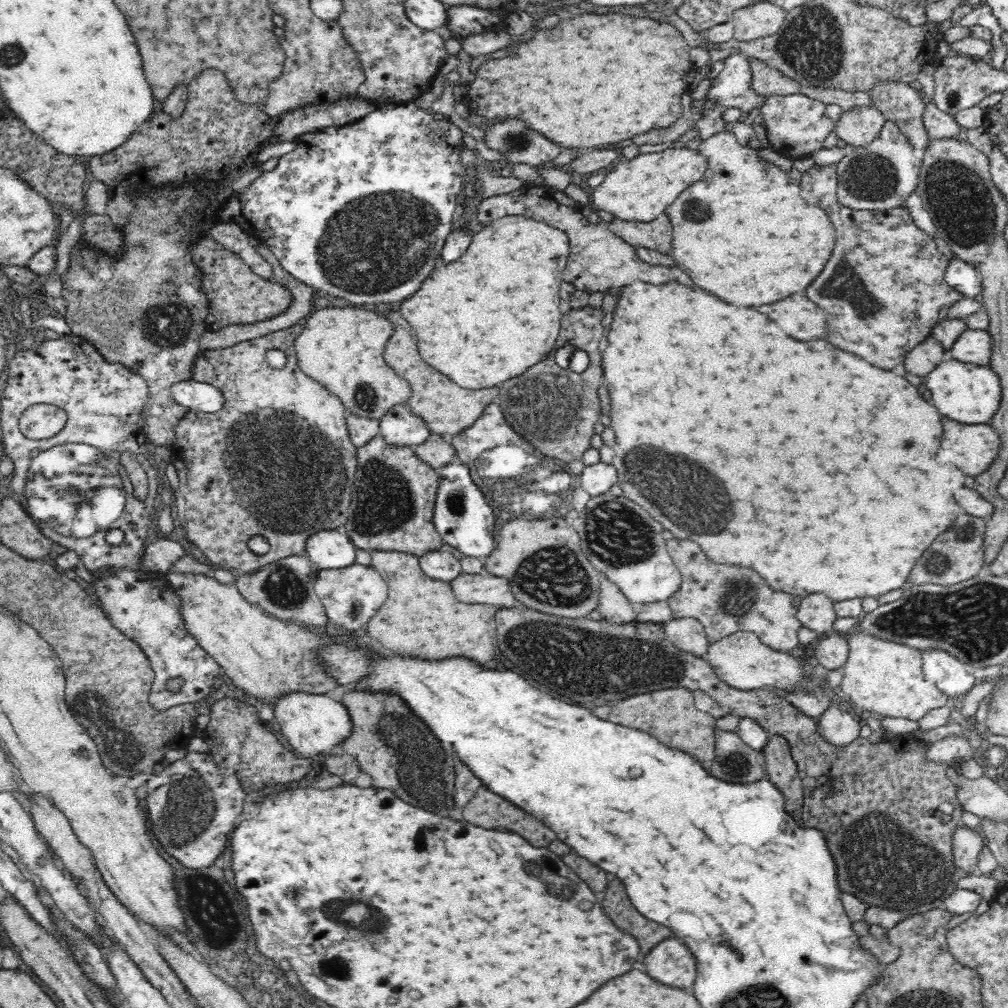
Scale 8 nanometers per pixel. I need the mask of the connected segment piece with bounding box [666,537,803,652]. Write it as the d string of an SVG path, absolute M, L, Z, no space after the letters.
M676 537L666 541L666 548L682 576L680 588L668 598L674 619L692 617L698 619L705 628L709 643L720 640L735 632L753 632L770 648L788 651L798 646L798 628L803 624L798 620L797 608L802 597L788 596L783 592L772 592L760 574L751 568L730 566L712 561L698 543L690 539L680 540Z

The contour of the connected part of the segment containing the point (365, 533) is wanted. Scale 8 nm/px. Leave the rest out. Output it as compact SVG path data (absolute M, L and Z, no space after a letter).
M378 433L368 441L366 446L357 448L357 472L350 516L346 522L346 532L352 538L356 548L374 551L407 552L421 557L430 551L440 551L443 538L433 523L436 492L438 492L438 470L425 464L410 446L397 448L391 446L382 433Z

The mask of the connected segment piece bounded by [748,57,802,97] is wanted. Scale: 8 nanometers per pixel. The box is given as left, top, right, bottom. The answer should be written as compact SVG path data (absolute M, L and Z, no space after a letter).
M754 57L748 58L752 71L752 90L760 95L791 95L802 92L802 85L796 79L784 75L782 71Z

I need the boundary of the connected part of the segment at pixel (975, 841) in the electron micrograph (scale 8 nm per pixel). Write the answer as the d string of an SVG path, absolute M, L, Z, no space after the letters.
M960 824L955 828L952 839L954 866L968 874L977 874L979 852L985 846L985 840L979 829L969 829Z

